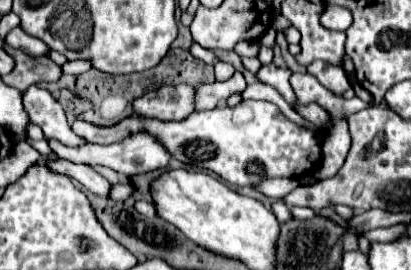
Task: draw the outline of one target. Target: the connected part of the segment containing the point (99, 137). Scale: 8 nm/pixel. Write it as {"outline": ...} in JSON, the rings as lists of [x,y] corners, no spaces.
{"outline":[[[241,100],[237,106],[217,106],[213,110],[193,112],[185,120],[153,120],[145,116],[127,116],[115,126],[97,126],[77,118],[73,132],[95,144],[121,142],[133,132],[149,132],[165,144],[183,164],[207,168],[233,186],[257,186],[263,178],[299,178],[319,164],[321,138],[289,122],[275,104],[265,100]]]}

